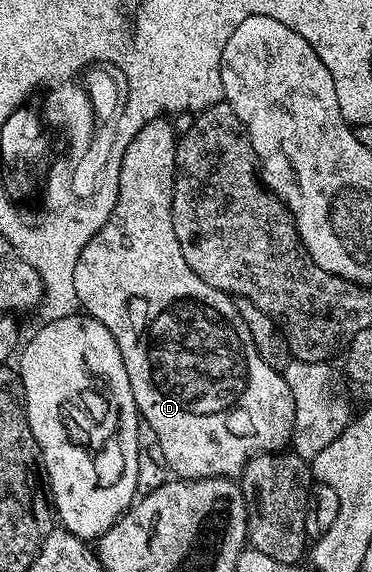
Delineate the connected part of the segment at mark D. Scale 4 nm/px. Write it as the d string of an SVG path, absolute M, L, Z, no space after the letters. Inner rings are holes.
M162 116L143 124L135 138L128 144L123 155L122 168L119 170L119 192L115 200L113 214L91 236L87 248L79 255L75 265L75 296L80 309L90 314L99 324L107 324L107 332L115 336L115 344L119 344L119 352L123 356L123 368L127 368L127 380L131 380L131 392L137 405L137 413L149 425L151 433L157 437L157 446L165 457L165 462L174 470L176 477L181 480L190 478L231 478L236 479L244 470L245 465L255 454L271 454L281 452L290 445L292 428L295 424L295 399L291 389L287 386L282 371L263 364L259 352L255 352L255 340L243 320L239 316L236 301L222 290L211 288L211 284L203 284L195 272L191 272L191 264L183 260L183 252L179 248L179 240L175 237L175 224L173 223L173 177L177 167L177 140L178 131L173 131L173 126L168 117Z

